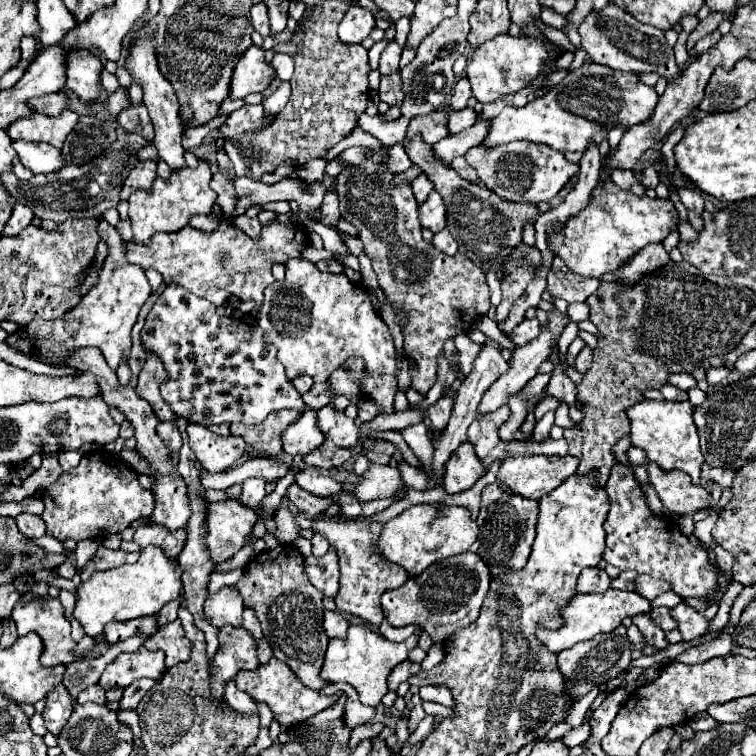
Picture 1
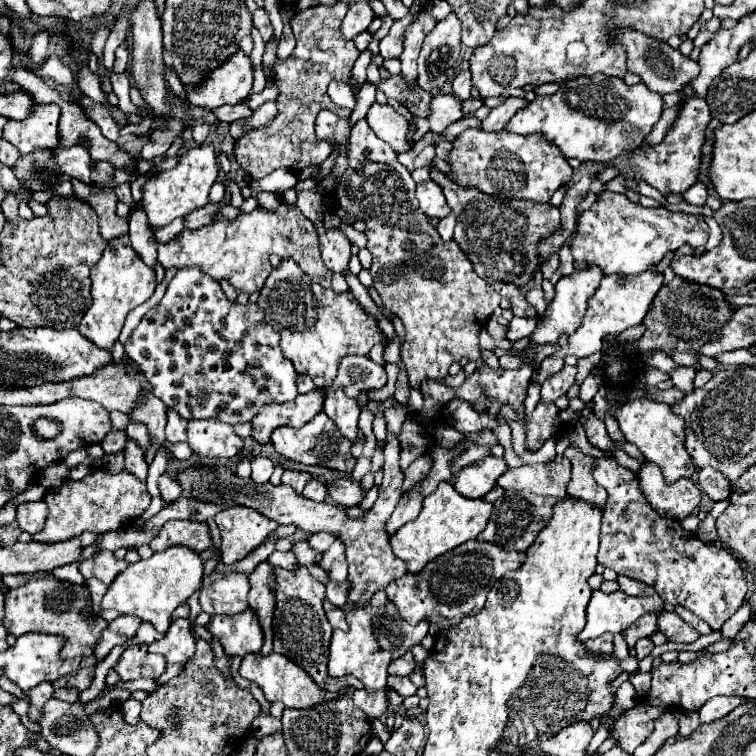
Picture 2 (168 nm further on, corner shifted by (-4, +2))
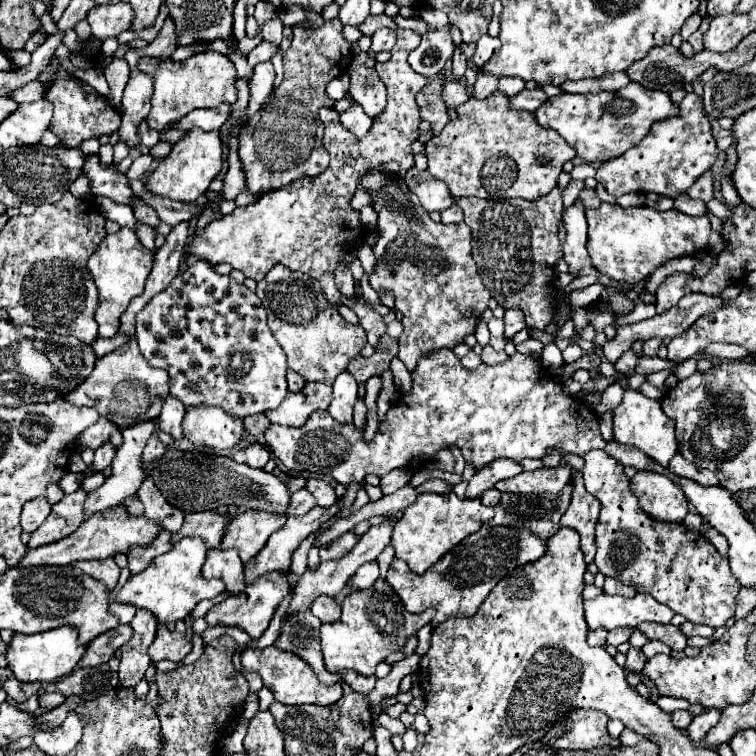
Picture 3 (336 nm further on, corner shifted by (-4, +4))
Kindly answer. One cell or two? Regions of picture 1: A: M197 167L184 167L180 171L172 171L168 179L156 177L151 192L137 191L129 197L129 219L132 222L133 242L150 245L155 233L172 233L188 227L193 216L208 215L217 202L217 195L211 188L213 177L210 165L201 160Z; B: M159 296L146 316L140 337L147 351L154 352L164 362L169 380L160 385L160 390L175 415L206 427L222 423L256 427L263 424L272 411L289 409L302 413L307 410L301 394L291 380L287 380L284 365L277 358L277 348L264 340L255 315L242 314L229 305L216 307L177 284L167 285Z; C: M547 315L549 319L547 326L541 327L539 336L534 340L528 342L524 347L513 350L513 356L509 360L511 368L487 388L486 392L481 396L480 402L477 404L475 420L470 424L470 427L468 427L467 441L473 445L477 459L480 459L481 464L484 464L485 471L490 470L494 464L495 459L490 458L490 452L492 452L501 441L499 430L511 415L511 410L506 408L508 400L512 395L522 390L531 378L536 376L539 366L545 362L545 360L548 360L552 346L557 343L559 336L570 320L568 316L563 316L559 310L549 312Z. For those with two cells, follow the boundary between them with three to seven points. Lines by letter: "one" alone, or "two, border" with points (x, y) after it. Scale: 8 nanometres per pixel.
A: one
B: one
C: two, border (505, 408), (495, 409), (475, 419)

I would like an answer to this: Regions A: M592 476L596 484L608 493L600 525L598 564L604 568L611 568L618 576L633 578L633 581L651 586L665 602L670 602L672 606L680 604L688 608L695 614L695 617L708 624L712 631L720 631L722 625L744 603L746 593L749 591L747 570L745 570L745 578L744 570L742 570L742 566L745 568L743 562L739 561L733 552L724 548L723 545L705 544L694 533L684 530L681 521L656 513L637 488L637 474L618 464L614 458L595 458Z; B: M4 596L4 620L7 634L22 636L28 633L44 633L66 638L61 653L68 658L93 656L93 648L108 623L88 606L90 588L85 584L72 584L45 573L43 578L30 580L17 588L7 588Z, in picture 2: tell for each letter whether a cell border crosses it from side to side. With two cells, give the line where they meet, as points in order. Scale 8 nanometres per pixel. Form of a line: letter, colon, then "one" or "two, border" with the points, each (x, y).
A: one
B: one

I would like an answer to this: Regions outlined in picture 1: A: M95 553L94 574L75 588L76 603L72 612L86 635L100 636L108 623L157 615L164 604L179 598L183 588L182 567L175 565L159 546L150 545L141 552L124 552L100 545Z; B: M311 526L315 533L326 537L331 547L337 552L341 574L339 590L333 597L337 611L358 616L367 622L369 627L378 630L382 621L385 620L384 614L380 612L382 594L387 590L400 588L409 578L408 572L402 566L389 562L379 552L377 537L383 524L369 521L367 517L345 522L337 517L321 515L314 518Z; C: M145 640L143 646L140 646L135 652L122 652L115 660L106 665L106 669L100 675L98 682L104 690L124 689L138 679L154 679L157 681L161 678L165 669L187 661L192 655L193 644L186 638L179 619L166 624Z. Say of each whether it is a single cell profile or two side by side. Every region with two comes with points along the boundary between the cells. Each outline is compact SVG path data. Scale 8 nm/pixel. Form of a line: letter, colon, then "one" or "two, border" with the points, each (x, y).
A: two, border (141, 552), (134, 562), (117, 565), (111, 569), (95, 571)
B: one
C: two, border (143, 644), (149, 649), (161, 649), (164, 652), (164, 664), (167, 667)

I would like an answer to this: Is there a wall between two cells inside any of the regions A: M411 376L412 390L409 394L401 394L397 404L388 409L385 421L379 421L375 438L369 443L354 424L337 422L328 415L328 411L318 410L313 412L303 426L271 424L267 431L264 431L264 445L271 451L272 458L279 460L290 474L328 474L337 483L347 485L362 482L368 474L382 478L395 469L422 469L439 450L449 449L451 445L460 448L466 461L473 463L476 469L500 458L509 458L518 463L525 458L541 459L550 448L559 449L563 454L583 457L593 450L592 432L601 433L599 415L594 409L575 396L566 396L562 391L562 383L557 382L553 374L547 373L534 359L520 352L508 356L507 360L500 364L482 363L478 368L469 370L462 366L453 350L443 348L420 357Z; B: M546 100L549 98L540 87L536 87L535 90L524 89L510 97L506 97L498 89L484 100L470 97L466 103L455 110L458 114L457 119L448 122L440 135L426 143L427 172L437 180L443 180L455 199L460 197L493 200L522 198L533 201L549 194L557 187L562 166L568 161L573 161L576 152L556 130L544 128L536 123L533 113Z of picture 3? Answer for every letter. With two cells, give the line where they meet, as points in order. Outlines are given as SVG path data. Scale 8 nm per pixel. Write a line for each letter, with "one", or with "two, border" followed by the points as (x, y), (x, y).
A: one
B: two, border (508, 97), (508, 104), (512, 108), (533, 112)

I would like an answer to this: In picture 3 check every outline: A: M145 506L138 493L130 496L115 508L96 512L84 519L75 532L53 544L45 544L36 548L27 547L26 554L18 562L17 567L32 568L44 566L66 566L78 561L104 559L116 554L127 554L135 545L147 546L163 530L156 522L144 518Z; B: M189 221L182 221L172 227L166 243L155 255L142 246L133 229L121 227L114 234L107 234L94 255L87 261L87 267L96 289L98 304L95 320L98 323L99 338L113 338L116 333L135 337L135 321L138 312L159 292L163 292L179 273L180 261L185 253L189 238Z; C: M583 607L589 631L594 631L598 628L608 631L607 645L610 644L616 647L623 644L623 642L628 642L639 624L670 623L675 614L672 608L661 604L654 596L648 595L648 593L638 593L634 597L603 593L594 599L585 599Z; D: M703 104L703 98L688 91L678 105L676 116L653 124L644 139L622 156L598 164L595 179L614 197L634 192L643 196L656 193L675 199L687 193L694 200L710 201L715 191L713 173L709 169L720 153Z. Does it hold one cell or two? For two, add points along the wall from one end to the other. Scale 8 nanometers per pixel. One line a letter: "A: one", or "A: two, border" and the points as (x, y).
A: two, border (124, 503), (125, 509), (130, 514), (136, 516), (143, 515)
B: two, border (155, 255), (143, 291), (129, 302), (120, 317), (119, 332)
C: two, border (635, 628), (633, 626), (620, 626), (608, 631)
D: two, border (709, 170), (697, 180), (687, 192)

